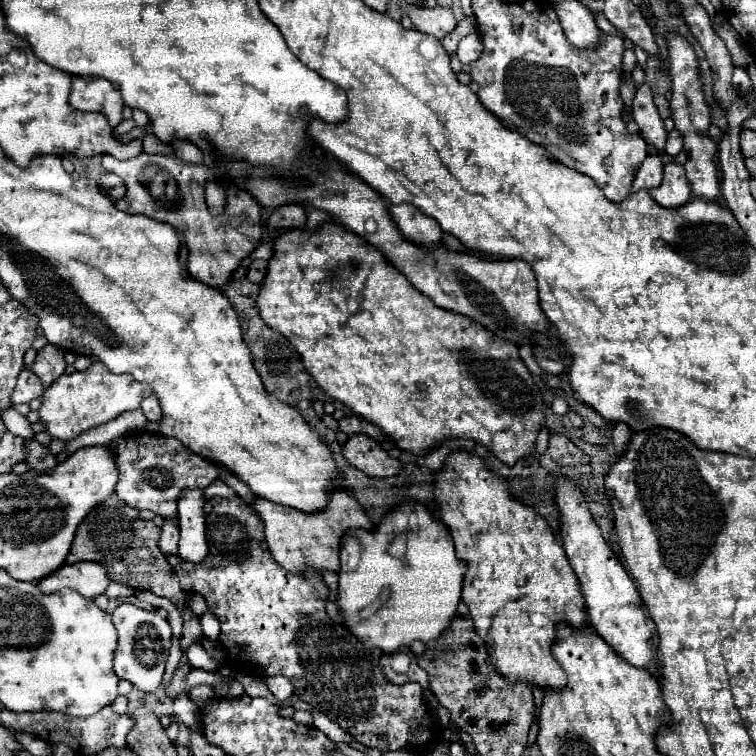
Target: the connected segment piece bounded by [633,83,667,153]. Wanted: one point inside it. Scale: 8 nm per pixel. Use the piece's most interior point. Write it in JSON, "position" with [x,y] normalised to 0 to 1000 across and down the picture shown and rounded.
{"position":[861,168]}

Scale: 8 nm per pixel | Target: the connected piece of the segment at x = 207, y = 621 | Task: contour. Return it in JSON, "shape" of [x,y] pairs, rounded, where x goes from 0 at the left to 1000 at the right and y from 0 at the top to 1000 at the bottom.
{"shape":[[[271,811],[266,816],[266,829],[269,829],[269,837],[274,845],[279,845],[279,848],[290,845],[290,821],[287,821],[287,816],[282,816],[282,811]]]}

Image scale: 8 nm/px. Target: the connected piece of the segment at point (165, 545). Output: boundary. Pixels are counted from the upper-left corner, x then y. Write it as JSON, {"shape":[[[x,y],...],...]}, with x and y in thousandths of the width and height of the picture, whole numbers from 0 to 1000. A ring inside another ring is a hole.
{"shape":[[[218,687],[213,697],[213,713],[210,724],[216,731],[234,731],[234,716],[237,716],[237,692],[234,687]]]}

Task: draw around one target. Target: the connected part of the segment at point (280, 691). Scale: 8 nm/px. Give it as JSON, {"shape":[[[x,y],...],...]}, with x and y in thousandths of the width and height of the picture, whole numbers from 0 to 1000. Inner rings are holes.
{"shape":[[[361,896],[361,898],[351,898],[356,914],[369,925],[369,927],[380,927],[382,922],[388,922],[388,903],[380,896]]]}

